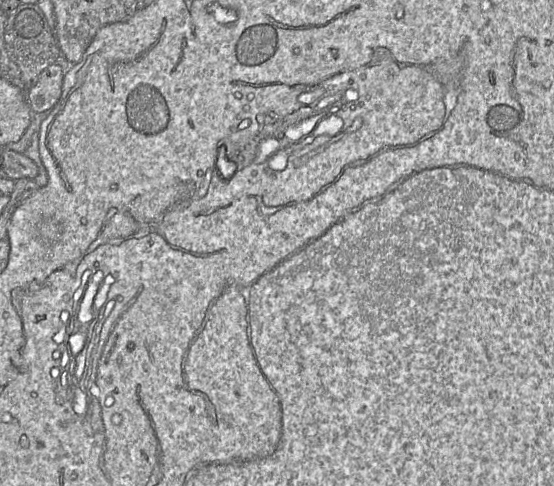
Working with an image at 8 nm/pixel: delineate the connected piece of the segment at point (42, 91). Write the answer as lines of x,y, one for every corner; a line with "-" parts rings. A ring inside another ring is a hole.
59,62
46,67
37,82
25,91
28,104
34,113
51,110
62,93
64,70

